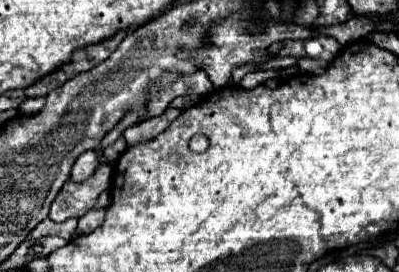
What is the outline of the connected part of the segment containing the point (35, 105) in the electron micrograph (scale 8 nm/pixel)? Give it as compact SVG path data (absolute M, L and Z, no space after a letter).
M31 97L19 105L19 111L23 115L35 115L43 109L43 105L45 105L45 97Z

